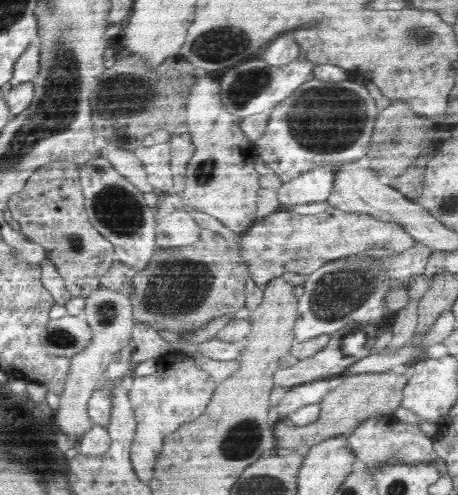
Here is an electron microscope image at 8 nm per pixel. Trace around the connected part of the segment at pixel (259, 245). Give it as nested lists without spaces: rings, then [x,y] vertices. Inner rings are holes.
[[[329,207],[317,215],[298,215],[283,209],[255,223],[245,233],[245,237],[241,237],[241,249],[243,259],[249,263],[251,279],[259,287],[265,287],[271,279],[280,277],[287,271],[307,276],[325,263],[369,249],[405,251],[411,240],[403,235],[407,233],[401,225],[382,222],[365,213],[347,213]]]

